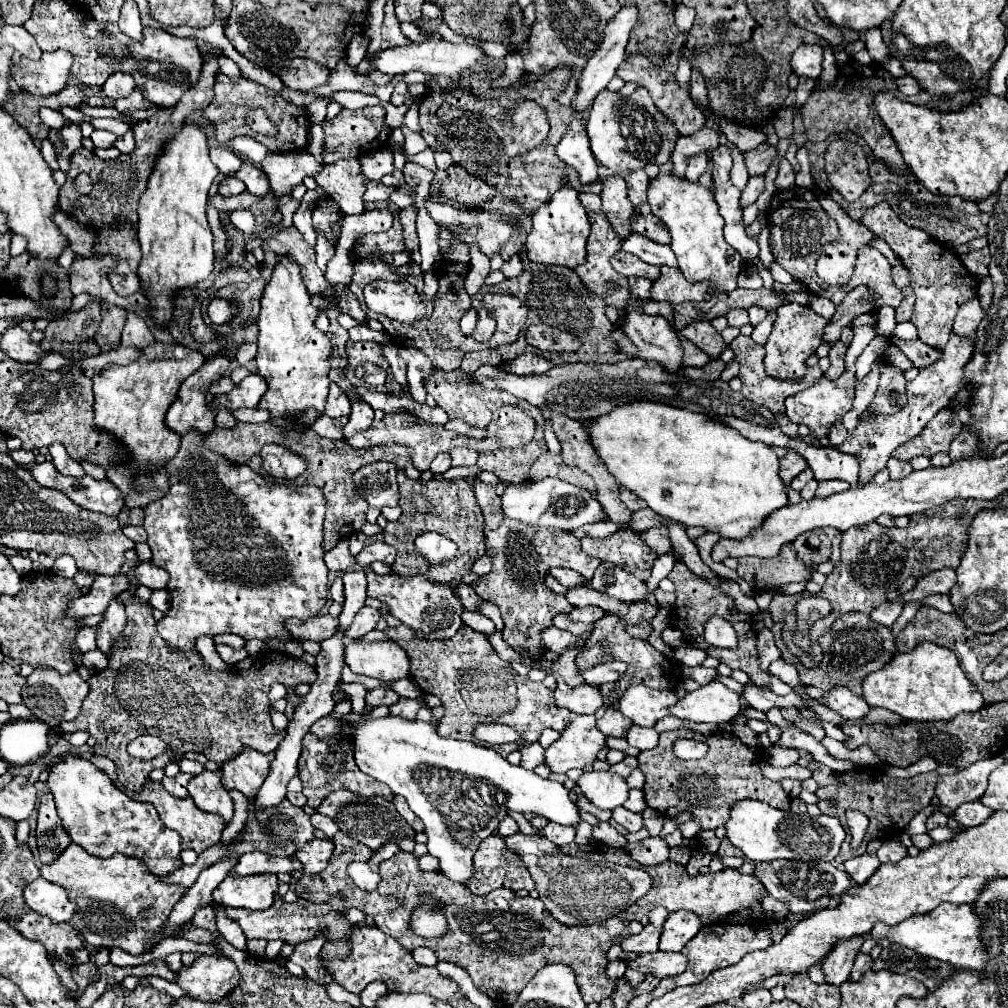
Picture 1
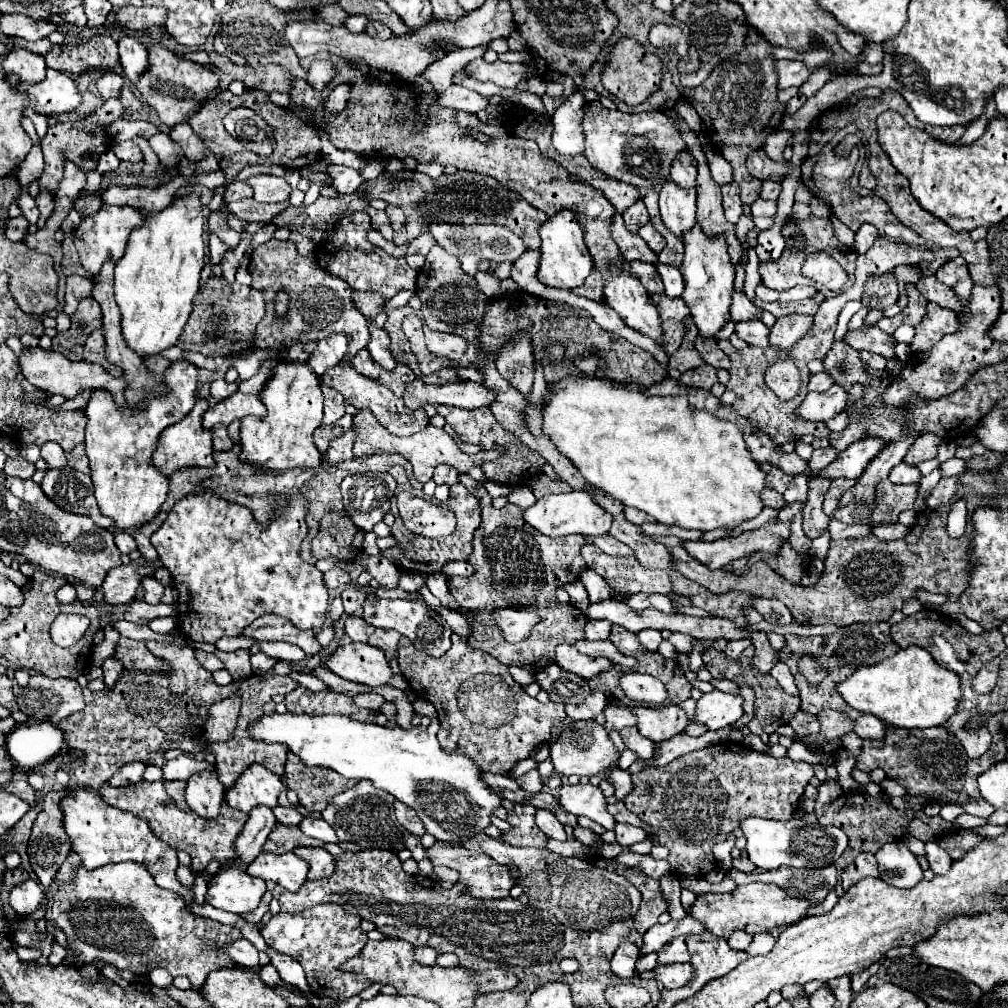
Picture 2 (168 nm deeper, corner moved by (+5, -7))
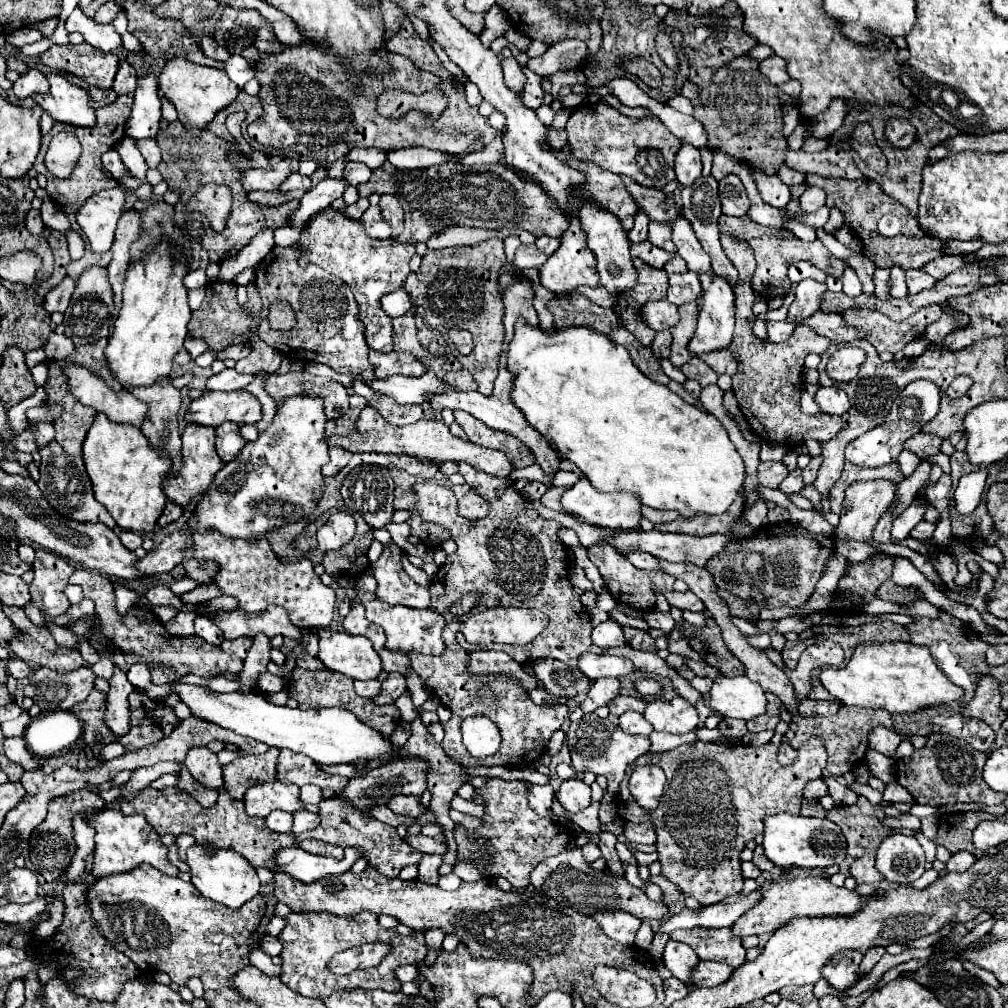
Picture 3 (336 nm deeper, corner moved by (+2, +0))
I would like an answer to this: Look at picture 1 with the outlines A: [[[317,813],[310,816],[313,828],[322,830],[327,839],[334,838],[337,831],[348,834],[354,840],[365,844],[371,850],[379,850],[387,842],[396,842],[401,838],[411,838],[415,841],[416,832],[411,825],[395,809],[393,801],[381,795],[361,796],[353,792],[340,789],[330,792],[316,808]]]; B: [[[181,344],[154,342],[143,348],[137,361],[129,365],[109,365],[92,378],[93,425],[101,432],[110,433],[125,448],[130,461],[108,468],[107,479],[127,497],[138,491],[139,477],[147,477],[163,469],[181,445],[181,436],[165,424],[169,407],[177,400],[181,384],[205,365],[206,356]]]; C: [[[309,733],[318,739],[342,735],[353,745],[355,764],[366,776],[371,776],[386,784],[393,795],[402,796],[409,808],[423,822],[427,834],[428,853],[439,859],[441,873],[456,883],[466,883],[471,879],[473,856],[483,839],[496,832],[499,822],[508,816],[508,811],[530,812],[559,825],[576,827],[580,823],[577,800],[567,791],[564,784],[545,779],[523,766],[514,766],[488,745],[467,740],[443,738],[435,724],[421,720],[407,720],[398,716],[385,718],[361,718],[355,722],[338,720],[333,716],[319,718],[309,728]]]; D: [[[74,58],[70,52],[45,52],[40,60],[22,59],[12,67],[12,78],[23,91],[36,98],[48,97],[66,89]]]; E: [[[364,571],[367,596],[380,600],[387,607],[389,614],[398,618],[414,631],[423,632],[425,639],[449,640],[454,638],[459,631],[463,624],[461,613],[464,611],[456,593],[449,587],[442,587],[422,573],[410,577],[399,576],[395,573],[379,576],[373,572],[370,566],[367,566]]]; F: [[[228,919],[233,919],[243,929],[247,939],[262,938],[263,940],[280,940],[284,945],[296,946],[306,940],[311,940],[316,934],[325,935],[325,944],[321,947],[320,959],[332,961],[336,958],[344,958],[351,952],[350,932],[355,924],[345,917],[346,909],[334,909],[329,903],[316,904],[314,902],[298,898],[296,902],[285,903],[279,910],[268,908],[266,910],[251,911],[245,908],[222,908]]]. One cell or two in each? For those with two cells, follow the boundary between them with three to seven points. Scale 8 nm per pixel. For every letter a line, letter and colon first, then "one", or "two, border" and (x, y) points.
A: two, border (317, 813), (327, 815), (339, 830)
B: one
C: one
D: one
E: one
F: one

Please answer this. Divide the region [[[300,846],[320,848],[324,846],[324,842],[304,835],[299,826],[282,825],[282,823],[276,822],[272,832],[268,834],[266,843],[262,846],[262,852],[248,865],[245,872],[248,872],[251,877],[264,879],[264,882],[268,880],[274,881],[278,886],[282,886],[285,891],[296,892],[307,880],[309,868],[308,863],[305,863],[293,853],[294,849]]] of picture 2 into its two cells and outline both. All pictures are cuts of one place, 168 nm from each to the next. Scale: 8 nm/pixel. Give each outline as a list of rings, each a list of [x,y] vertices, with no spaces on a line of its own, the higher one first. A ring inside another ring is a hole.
[[[276,822],[272,832],[268,834],[266,843],[262,846],[262,852],[284,855],[294,852],[294,849],[300,846],[320,848],[324,846],[324,842],[304,835],[299,826],[282,825]]]
[[[260,852],[258,857],[248,865],[245,872],[251,877],[259,877],[265,881],[274,881],[285,891],[296,892],[307,880],[308,863],[294,855]]]

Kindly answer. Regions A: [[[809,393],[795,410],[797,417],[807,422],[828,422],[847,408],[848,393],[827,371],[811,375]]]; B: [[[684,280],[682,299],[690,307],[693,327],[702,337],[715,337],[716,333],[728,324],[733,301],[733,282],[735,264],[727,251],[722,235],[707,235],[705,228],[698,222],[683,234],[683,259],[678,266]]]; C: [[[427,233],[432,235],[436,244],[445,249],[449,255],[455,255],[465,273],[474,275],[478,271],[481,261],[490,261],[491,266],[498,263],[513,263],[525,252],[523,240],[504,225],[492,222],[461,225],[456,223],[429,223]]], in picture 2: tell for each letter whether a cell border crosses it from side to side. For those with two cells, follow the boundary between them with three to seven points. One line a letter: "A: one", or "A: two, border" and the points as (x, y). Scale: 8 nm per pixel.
A: two, border (835, 382), (826, 389), (809, 392)
B: one
C: one

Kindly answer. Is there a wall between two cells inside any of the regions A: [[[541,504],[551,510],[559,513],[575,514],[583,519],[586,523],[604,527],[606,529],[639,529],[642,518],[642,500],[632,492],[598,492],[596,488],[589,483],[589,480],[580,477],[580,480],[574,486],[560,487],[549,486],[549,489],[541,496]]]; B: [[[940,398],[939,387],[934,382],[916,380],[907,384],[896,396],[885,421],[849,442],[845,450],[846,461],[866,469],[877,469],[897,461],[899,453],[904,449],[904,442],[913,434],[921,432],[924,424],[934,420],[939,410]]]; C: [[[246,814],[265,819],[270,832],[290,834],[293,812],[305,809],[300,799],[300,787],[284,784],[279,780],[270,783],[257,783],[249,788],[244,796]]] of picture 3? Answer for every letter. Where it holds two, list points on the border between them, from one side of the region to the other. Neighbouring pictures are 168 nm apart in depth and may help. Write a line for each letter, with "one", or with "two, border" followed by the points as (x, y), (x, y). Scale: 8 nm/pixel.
A: two, border (569, 488), (560, 497), (560, 504), (564, 512)
B: one
C: two, border (291, 813), (289, 811), (274, 810), (263, 818)

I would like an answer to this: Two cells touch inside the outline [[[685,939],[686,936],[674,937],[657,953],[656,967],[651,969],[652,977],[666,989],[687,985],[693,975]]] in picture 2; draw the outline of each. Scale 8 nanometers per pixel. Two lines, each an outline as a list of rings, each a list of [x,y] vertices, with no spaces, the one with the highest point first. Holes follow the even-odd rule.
[[[679,936],[670,939],[670,942],[666,942],[661,951],[657,953],[657,964],[667,965],[690,962],[690,954],[685,939],[686,936]]]
[[[671,963],[667,965],[656,964],[654,969],[651,969],[654,981],[662,983],[666,989],[683,987],[689,983],[693,975],[692,964],[686,963]]]

